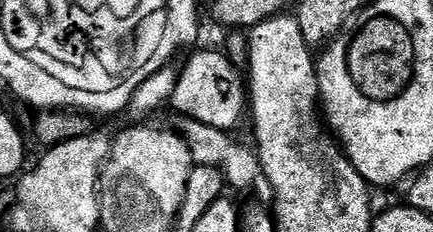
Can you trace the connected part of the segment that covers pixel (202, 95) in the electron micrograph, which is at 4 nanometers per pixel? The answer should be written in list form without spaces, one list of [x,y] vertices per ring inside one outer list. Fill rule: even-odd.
[[[200,49],[188,57],[184,66],[179,66],[176,74],[176,86],[172,92],[171,108],[181,113],[181,118],[198,123],[206,123],[206,127],[218,127],[225,131],[235,130],[240,120],[245,120],[246,110],[250,105],[250,98],[246,88],[245,78],[236,71],[237,66],[228,58],[227,52],[215,53],[212,49]]]

